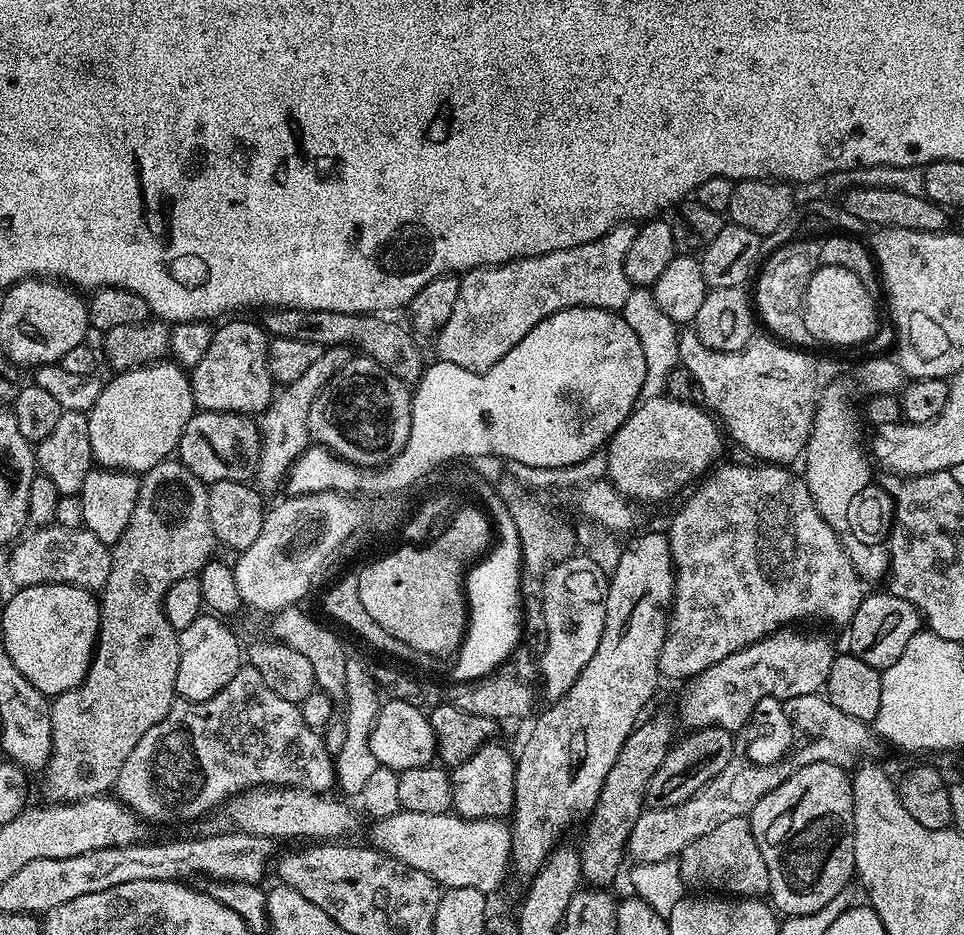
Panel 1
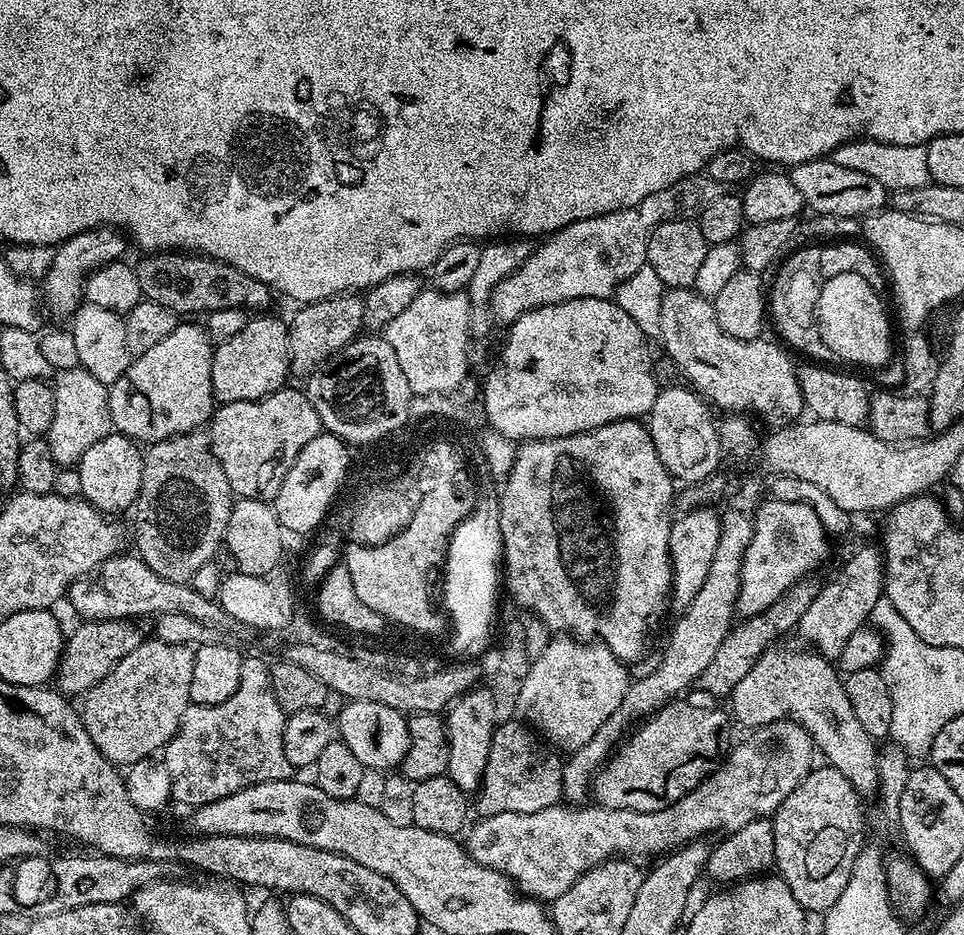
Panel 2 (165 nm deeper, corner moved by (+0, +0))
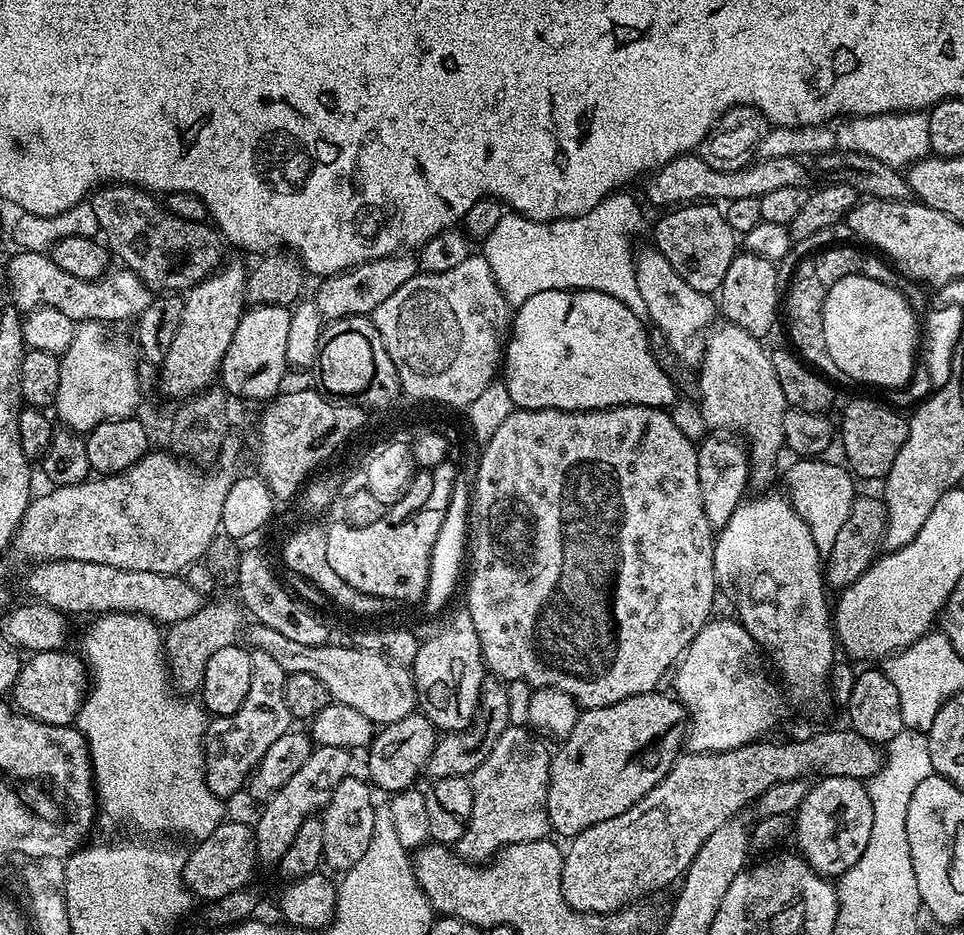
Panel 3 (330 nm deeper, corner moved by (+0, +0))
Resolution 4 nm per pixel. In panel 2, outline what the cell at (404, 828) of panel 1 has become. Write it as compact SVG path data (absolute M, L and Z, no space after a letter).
M791 718L775 720L773 724L767 725L766 732L768 737L765 738L764 744L755 744L754 741L748 740L737 748L735 745L712 775L707 776L695 790L687 792L681 800L674 802L668 808L657 812L635 812L610 810L599 806L580 808L584 806L565 806L563 803L558 803L554 806L546 806L546 810L538 810L534 814L485 816L477 819L477 824L473 823L467 829L468 853L482 866L502 873L523 895L541 902L551 902L566 894L566 890L570 890L570 886L574 886L574 882L578 882L582 874L586 874L594 866L603 864L605 860L641 858L640 856L660 858L694 840L708 838L711 832L716 832L719 828L724 834L742 830L742 826L750 822L771 817L774 809L782 806L782 802L786 802L786 798L790 798L796 787L812 773L818 760L818 749L812 740L812 735L797 720Z

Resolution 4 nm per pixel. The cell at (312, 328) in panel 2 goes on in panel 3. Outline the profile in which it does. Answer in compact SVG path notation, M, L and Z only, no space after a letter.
M415 255L383 256L365 264L356 264L333 276L323 277L317 283L320 285L316 288L314 299L318 310L328 322L341 320L347 316L371 317L372 311L378 306L382 306L382 302L386 302L386 298L390 298L390 294L394 294L394 290L406 286L406 282L410 282L410 278L414 278L417 274L418 260Z

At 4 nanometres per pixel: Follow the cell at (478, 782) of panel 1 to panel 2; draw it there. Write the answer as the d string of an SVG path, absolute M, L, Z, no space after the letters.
M477 686L453 703L446 712L450 762L446 775L466 794L479 793L486 770L486 758L490 758L490 742L496 732L496 702L491 687Z

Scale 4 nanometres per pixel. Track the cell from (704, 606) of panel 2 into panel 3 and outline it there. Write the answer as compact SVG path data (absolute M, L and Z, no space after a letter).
M727 322L721 325L721 328L713 327L708 333L708 339L704 341L704 358L698 365L700 377L698 405L709 429L731 430L743 437L752 465L751 487L764 490L771 485L768 483L776 476L776 455L784 448L784 419L790 405L786 402L786 394L782 394L778 374L774 374L769 349L767 347L764 349L760 345L763 344L761 337L742 330L742 326L734 326Z

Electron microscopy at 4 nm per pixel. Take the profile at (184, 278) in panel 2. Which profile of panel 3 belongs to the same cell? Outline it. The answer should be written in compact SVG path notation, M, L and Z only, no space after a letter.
M135 184L103 185L91 193L90 203L98 218L100 236L109 253L115 259L117 256L120 259L117 261L129 268L150 289L160 287L160 290L167 290L172 294L187 293L188 289L217 271L225 259L222 237L211 223L186 221L185 218L176 217L165 211L165 205L153 193L137 188Z

